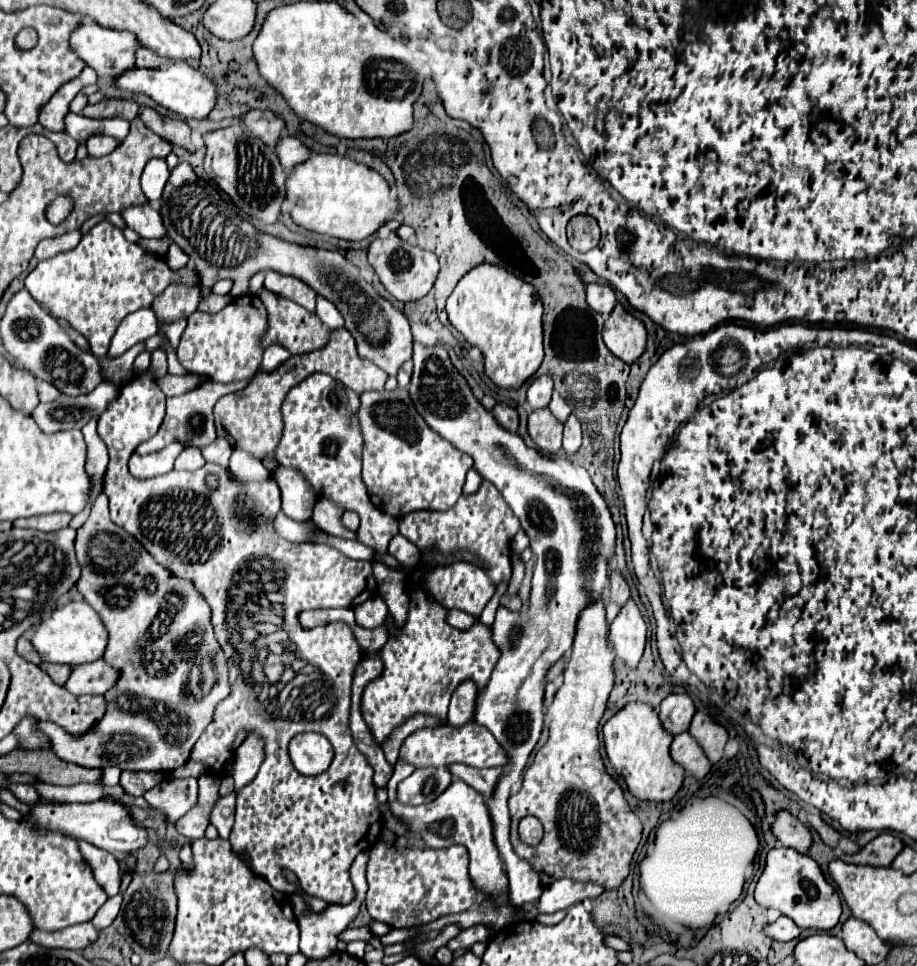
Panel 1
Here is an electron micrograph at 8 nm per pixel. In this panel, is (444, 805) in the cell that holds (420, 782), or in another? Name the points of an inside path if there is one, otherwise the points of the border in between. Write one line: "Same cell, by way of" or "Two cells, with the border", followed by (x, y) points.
Two cells, with the border (417, 768), (411, 776), (399, 782), (397, 798), (403, 804), (418, 806), (431, 803), (452, 784), (453, 779)

